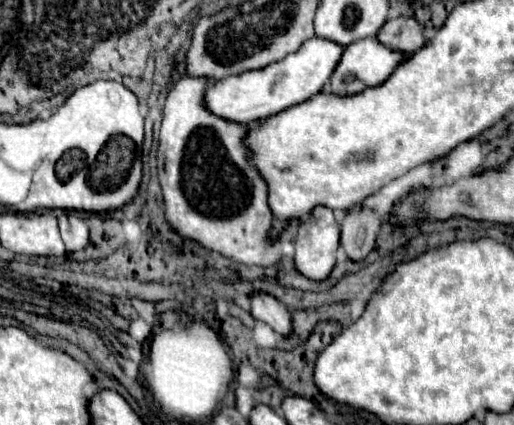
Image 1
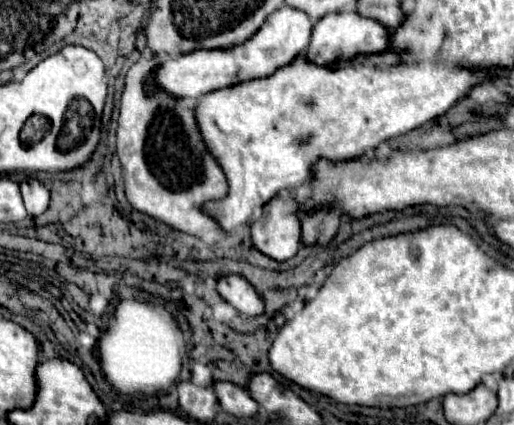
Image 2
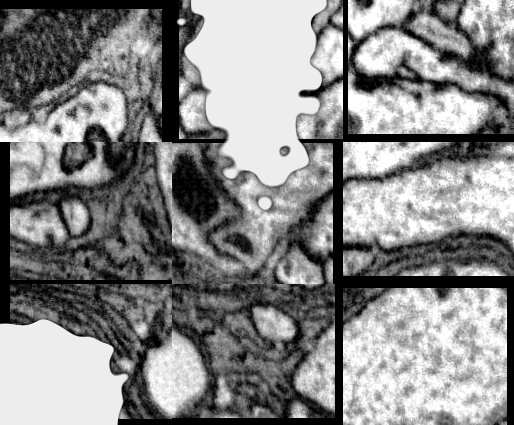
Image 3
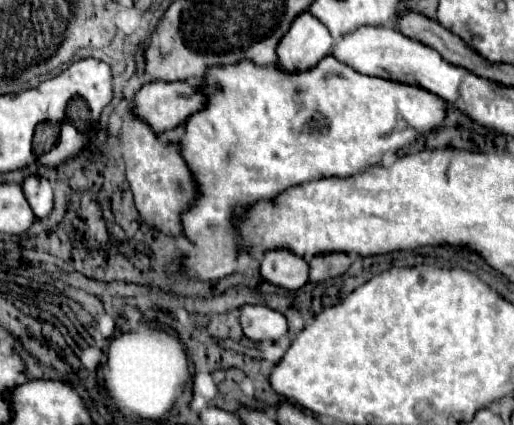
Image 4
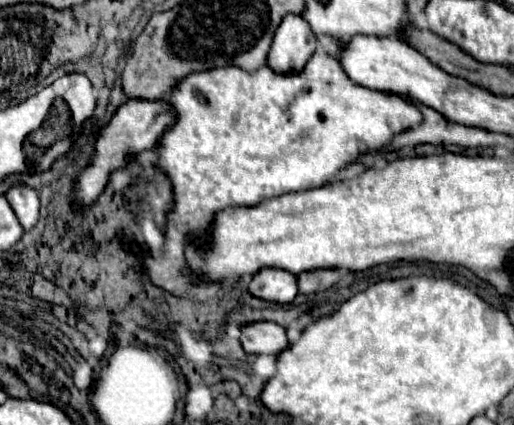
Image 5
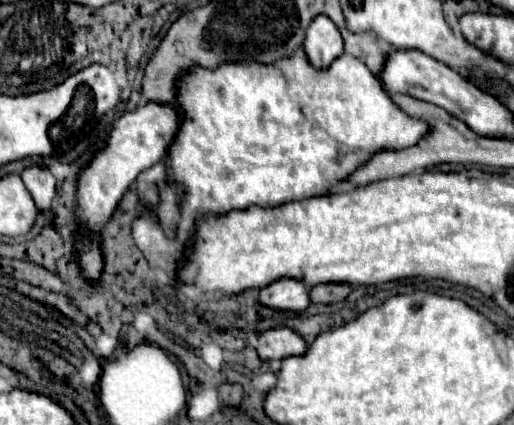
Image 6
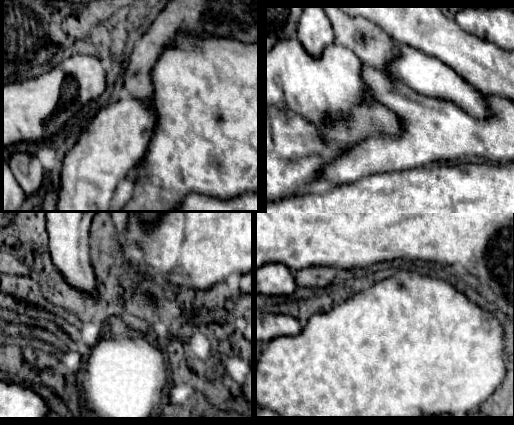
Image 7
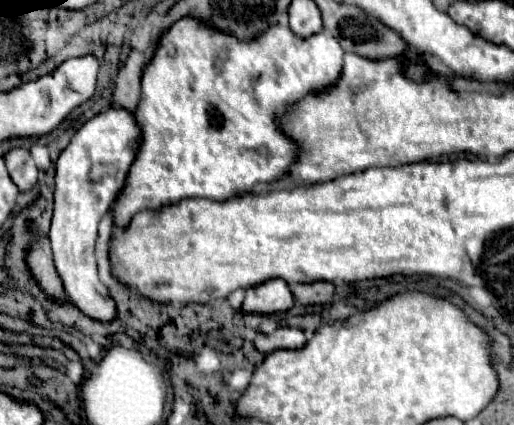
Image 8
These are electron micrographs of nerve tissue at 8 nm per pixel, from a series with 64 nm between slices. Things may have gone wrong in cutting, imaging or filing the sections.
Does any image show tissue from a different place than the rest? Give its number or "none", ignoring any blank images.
none

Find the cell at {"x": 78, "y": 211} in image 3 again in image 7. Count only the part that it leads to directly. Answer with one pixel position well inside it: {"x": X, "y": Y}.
{"x": 27, "y": 169}

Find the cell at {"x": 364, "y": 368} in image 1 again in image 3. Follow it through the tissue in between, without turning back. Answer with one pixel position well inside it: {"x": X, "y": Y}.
{"x": 433, "y": 358}

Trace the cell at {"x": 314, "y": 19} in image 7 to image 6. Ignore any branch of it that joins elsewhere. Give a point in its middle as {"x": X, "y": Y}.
{"x": 324, "y": 43}

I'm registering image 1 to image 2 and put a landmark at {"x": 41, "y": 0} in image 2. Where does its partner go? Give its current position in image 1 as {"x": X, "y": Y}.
{"x": 71, "y": 33}

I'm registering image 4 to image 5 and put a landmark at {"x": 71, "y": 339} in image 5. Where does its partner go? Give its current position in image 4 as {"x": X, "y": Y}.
{"x": 76, "y": 323}

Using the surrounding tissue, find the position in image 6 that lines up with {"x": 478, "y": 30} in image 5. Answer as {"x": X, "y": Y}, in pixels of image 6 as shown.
{"x": 509, "y": 46}

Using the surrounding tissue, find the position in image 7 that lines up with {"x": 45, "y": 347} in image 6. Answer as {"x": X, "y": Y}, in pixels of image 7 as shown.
{"x": 30, "y": 333}

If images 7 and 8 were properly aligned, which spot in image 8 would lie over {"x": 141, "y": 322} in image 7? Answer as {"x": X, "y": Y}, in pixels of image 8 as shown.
{"x": 148, "y": 330}

